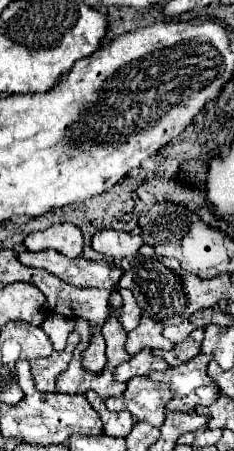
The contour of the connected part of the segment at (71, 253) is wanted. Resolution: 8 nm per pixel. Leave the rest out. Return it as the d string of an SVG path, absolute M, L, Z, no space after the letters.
M72 223L52 225L44 231L30 233L24 239L24 247L30 249L30 251L56 249L58 253L62 253L66 257L78 257L82 253L82 245L84 245L82 231Z

